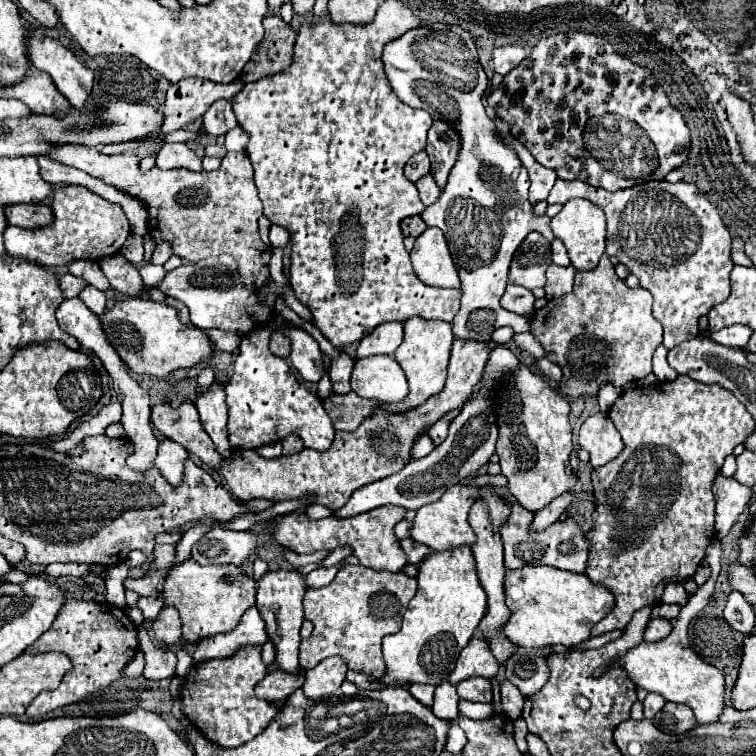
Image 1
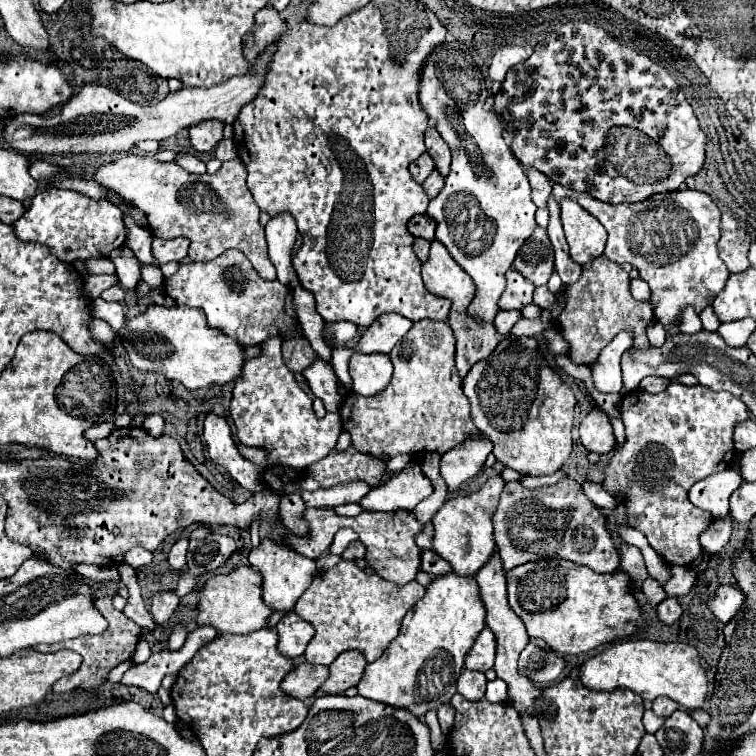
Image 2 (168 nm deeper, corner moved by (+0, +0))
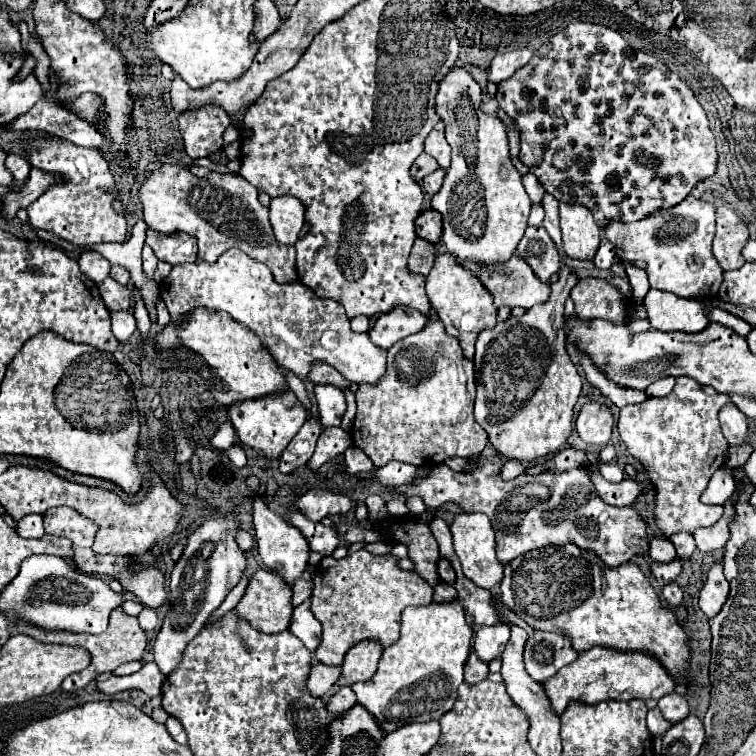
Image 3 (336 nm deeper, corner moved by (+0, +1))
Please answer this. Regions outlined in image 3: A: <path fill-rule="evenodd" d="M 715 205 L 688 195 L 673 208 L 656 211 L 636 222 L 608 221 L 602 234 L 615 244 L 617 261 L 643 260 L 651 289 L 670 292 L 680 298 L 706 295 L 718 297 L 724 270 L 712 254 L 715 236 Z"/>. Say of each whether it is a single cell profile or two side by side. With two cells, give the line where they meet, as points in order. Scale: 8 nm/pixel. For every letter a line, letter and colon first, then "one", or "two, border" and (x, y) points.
A: one

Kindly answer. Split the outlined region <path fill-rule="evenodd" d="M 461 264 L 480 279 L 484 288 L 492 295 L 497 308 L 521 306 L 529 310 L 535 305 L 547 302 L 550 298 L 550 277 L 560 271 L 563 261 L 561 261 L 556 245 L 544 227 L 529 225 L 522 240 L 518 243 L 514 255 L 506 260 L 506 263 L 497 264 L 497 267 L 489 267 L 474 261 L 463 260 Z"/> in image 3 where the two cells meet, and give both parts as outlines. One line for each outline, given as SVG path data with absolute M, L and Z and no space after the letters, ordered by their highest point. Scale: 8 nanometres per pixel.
M527 226L515 253L542 282L549 282L550 277L558 273L563 265L556 245L542 226Z
M514 253L512 257L506 260L506 263L497 264L497 267L480 265L470 260L463 260L461 264L469 272L475 273L477 278L480 279L484 288L492 295L493 302L497 308L502 306L508 306L509 308L521 306L529 310L535 305L547 302L550 298L550 283L539 280L530 269L530 266L520 256L517 256L517 253Z

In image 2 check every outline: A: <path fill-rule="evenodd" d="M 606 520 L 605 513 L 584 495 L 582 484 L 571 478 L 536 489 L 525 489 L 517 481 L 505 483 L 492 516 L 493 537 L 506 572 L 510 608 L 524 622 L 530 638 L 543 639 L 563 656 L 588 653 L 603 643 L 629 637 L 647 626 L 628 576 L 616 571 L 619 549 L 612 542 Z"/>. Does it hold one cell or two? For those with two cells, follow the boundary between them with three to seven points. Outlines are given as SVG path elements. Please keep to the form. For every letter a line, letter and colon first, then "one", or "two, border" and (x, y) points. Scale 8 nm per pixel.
A: two, border (615, 571), (599, 573), (571, 560), (547, 557), (518, 564), (506, 572)

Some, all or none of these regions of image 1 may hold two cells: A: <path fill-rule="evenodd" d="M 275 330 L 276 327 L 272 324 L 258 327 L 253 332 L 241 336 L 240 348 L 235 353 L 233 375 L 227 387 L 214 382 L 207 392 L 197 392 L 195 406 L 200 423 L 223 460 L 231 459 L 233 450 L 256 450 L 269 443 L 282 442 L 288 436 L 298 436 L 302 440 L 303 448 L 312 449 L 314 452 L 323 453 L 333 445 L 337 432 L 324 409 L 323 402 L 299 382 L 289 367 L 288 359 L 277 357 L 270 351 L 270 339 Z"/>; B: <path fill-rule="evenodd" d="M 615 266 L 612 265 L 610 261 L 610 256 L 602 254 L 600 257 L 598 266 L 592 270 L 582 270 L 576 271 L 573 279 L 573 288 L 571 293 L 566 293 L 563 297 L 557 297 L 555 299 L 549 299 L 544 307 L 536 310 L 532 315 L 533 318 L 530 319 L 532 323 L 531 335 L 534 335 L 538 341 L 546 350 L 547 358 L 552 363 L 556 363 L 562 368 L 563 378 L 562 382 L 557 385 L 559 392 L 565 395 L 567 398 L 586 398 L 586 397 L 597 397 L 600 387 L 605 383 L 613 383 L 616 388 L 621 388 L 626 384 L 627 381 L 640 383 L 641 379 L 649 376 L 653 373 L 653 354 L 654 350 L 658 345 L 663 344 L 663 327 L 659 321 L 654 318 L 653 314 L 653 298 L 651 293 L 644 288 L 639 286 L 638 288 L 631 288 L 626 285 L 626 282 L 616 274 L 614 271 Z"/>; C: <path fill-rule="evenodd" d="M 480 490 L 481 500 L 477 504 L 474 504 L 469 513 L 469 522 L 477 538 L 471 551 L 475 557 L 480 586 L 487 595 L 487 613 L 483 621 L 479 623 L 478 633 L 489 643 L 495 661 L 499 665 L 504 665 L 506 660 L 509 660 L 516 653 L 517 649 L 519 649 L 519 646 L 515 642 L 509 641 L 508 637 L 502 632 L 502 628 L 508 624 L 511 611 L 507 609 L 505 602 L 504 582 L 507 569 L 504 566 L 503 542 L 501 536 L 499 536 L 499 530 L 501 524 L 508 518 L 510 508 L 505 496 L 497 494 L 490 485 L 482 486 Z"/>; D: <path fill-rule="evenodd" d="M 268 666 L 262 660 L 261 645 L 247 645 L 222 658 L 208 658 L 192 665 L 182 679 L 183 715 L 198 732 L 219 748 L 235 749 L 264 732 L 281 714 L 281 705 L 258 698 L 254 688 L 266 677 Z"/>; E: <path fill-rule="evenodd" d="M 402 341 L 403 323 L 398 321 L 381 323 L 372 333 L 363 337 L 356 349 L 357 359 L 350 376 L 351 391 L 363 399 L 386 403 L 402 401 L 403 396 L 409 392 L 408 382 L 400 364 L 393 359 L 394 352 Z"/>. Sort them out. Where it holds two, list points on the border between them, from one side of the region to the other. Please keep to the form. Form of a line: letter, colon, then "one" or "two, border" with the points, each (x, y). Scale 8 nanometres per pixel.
A: two, border (226, 387), (224, 394), (225, 403), (228, 408), (227, 434), (233, 449)
B: one
C: one
D: one
E: two, border (392, 356), (379, 353), (357, 359)

